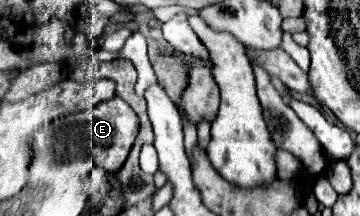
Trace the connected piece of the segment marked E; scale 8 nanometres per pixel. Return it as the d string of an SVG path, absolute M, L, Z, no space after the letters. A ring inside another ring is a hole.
M114 96L106 102L96 104L94 108L86 108L82 112L62 118L62 126L54 136L56 142L52 144L54 162L62 164L66 158L78 160L84 156L92 156L96 166L104 168L110 174L116 174L120 166L126 162L126 156L130 154L136 134L138 134L136 112L120 96Z

